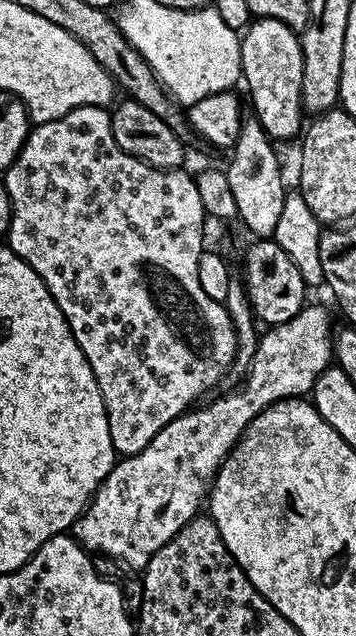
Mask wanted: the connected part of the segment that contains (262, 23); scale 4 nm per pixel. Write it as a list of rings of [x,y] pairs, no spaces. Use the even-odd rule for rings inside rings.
[[[260,16],[251,19],[241,33],[242,80],[250,91],[253,115],[271,141],[290,140],[303,131],[302,83],[304,82],[304,58],[299,33],[276,18]]]

